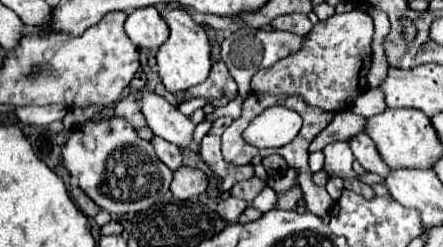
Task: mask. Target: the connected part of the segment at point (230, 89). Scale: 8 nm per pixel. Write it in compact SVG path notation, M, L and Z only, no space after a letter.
M217 61L213 63L207 81L203 81L199 87L191 87L191 91L183 91L175 95L175 99L177 103L183 103L193 97L205 97L209 105L227 105L229 101L235 99L235 93L237 93L237 85L233 77L229 75L225 63Z

